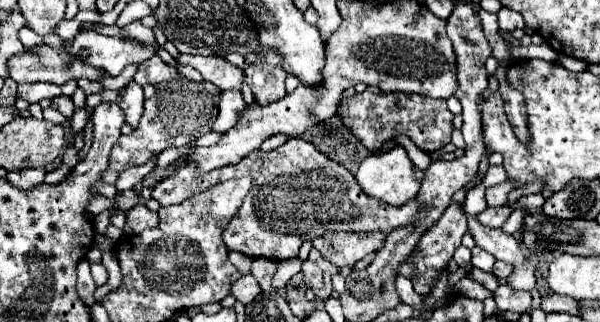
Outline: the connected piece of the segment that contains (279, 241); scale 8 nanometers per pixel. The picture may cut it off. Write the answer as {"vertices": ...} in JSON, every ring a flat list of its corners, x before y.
{"vertices":[[288,138,284,146,270,152,254,150,238,164,212,170,210,174,194,174,196,166,182,166,176,174,154,186,152,196,156,198,156,190,158,194,182,192,182,200,186,200,192,196,194,190,206,190,230,178,252,176,254,186,244,204,240,206,238,214,228,224,228,230,224,232,224,242,228,250,236,250,254,258,266,256,276,262,298,256,298,248,306,238,310,238,310,234,312,238,318,238,318,234,324,232,382,232,384,236,388,236,396,228,412,226,422,210,422,202,418,198,412,198,400,208,388,206,378,200,374,200,372,204,372,198,368,198,360,190,354,176,342,164,330,160,314,144,302,138]]}

